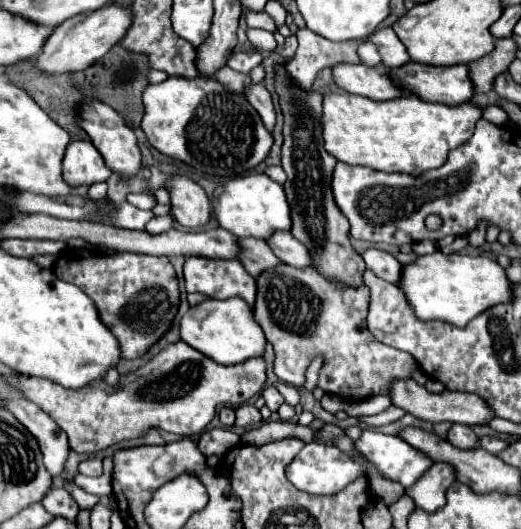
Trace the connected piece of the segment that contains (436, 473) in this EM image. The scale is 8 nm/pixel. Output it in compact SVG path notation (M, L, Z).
M435 463L405 493L415 499L417 509L433 513L445 505L445 491L455 481L455 471L447 463Z

